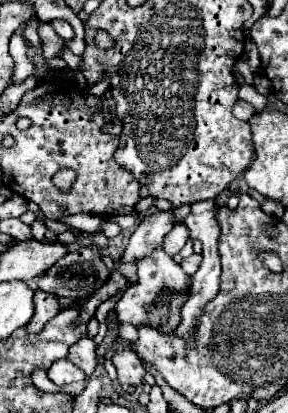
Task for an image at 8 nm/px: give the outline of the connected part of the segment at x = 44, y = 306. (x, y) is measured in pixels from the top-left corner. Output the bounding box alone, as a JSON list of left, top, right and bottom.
[27,290,61,332]

